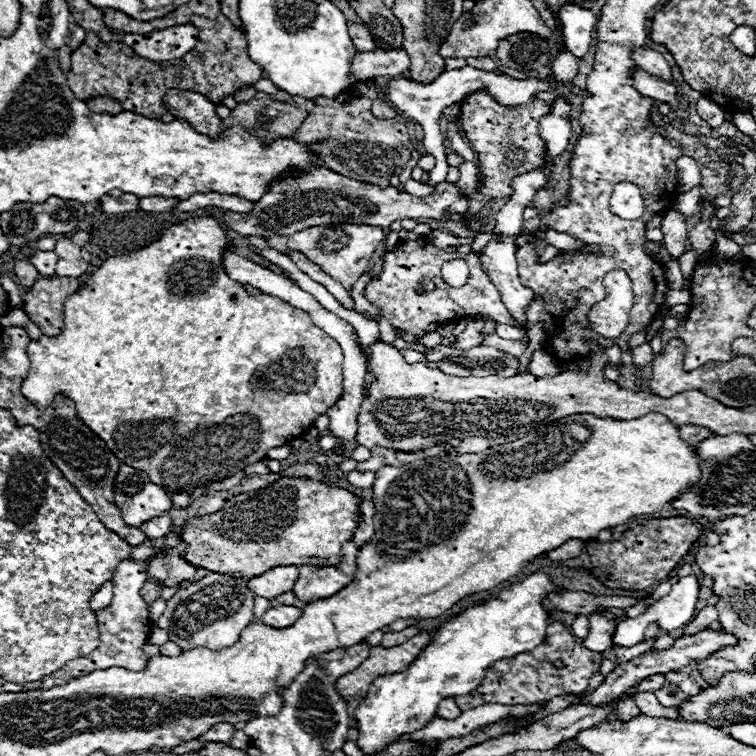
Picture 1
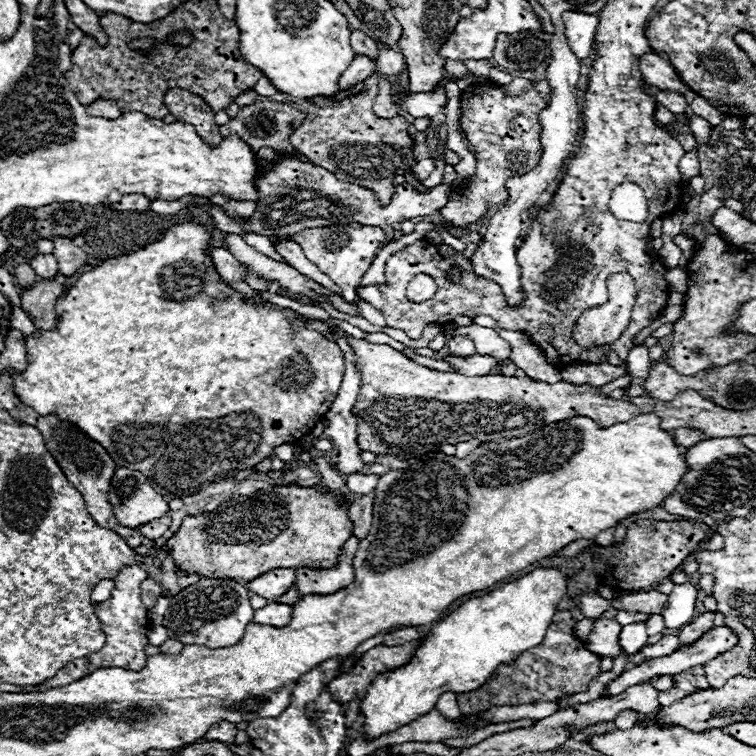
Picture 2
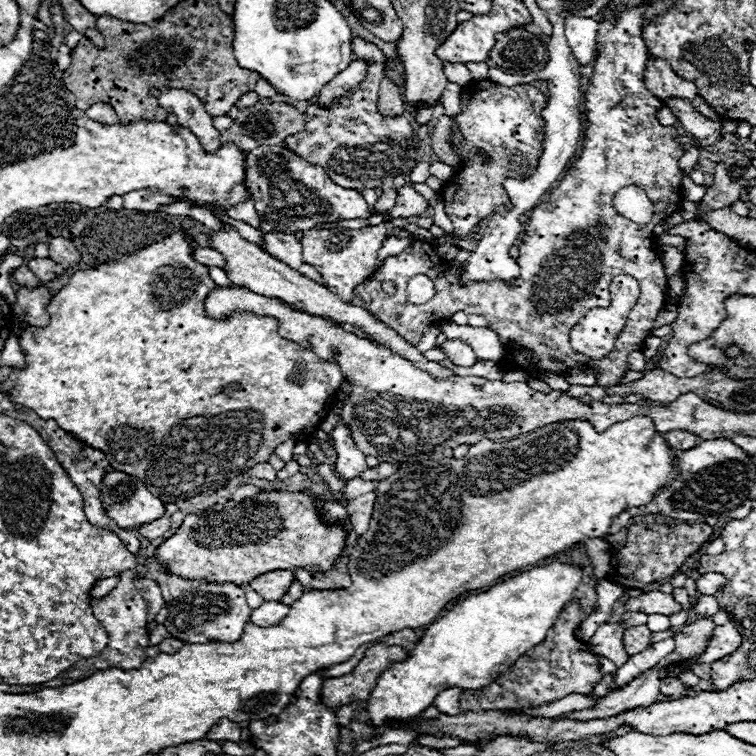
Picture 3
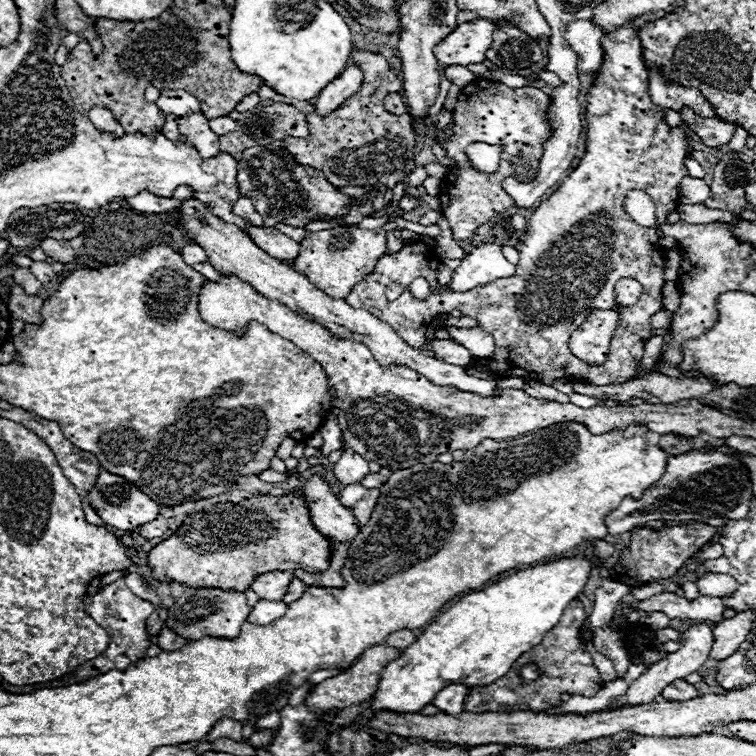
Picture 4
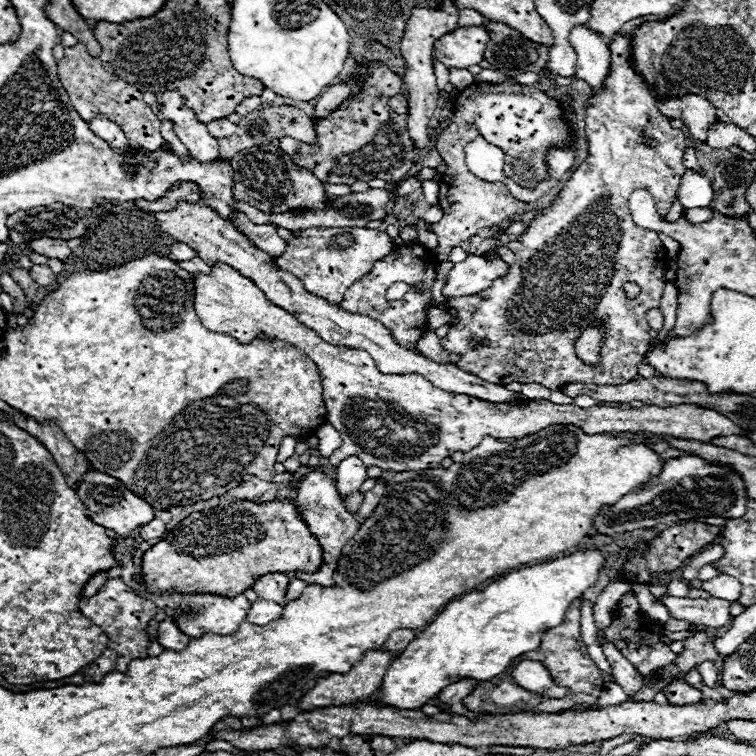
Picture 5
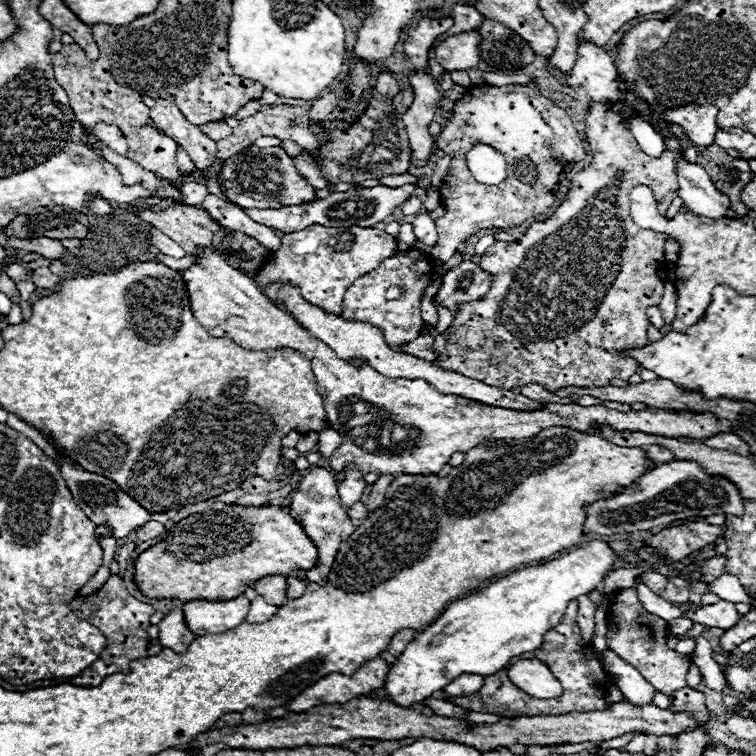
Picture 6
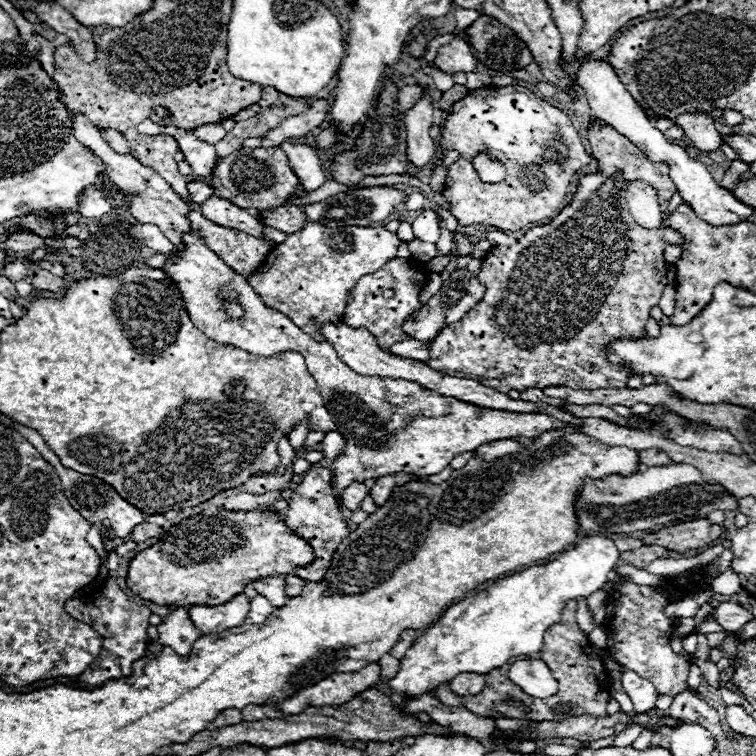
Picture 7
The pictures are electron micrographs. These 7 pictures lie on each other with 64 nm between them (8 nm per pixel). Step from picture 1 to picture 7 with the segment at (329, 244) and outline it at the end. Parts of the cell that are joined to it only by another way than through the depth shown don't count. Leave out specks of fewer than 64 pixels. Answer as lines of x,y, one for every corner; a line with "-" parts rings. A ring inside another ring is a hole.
312,222
304,230
288,234
282,244
274,246
272,254
264,260
264,266
248,276
248,280
268,306
284,312
304,332
322,340
312,318
320,324
340,322
350,288
354,288
364,274
372,274
380,270
384,262
396,258
398,244
398,236
382,226
328,228

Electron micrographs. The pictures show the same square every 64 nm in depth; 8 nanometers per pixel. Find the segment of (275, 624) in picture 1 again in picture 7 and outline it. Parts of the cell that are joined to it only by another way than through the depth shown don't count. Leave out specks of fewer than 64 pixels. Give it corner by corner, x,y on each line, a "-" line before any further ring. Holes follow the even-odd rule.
256,596
250,600
250,612
244,620
244,624
262,624
270,614
274,612
274,606
264,598
264,596

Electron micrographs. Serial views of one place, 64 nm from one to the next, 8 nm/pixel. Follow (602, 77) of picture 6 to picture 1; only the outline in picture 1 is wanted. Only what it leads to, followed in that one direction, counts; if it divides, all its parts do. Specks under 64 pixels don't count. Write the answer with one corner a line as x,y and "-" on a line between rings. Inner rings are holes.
576,4
560,6
560,24
564,44
570,54
582,58
592,42
592,32
598,22
598,16
592,10
586,10

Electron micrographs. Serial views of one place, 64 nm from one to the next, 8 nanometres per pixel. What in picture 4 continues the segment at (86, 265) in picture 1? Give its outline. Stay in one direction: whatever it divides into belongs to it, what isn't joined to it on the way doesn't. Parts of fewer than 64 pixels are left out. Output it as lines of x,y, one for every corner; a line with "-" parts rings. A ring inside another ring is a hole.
46,238
46,240
40,242
40,246
42,246
42,250
46,252
46,256
54,258
56,262
66,264
66,262
72,262
72,260
76,258
76,252
74,252
74,248
68,244
68,240

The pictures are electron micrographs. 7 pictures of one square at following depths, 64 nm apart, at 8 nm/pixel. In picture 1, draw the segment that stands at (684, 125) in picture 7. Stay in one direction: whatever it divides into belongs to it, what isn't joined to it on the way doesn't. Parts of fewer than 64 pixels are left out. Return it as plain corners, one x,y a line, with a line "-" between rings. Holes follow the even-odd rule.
640,48
640,50
634,50
632,52
632,60
644,68
648,74
652,76
660,76
664,80
672,80
672,70
670,66
666,64
664,56
658,52
658,50
652,50
652,48

